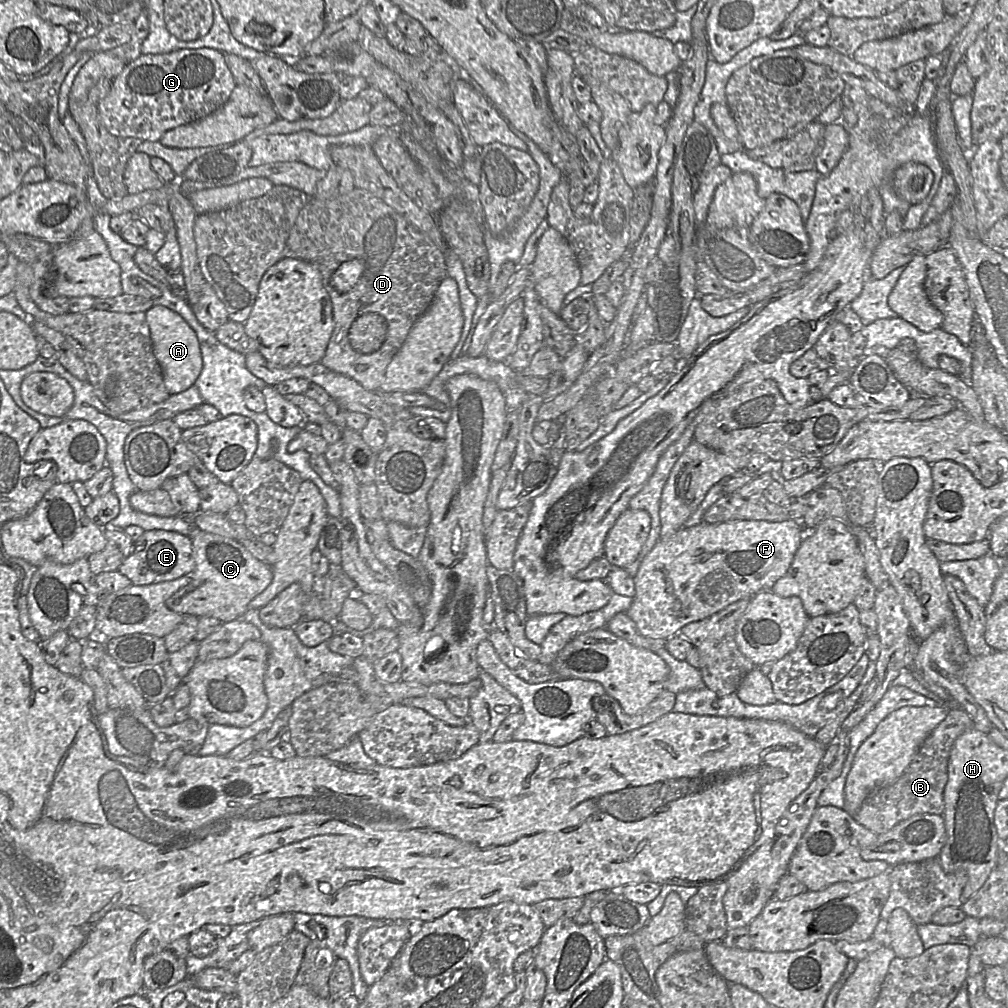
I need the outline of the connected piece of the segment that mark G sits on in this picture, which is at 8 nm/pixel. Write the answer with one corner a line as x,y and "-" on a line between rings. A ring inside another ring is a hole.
203,47
141,55
113,80
110,92
98,103
97,110
110,134
159,142
168,130
204,118
221,107
236,86
225,54
216,49

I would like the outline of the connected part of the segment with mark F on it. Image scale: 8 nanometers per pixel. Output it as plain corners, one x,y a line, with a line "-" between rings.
738,520
733,522
722,522
714,524
702,521
700,524
694,527
682,527
669,537
659,539
653,549
641,562
637,574
633,578
635,594
632,597
632,603
626,613
635,623
641,635
650,638
661,638
668,640
669,638
678,635
681,628
687,624
703,620
724,609
728,605
731,605
744,598
752,598
755,594
761,591
770,591
775,582
783,577
788,571
795,553
797,552
804,538
804,527
799,520
787,520
783,522

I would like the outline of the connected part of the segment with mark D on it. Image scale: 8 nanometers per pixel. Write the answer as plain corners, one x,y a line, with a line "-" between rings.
274,185
268,193
261,197
242,201
227,209
198,214
194,222
194,240
196,244
197,260
203,278
213,288
217,297
224,304
228,319
240,323
244,323
249,318
251,311
253,310
258,294
259,284
263,275
280,259
296,258
315,264
319,269
321,276
323,274
323,283
325,287
329,276
337,268
337,266
339,268
342,264
347,263
350,260
359,261
361,273
360,283
357,289
349,289
345,292
339,292
330,286
327,287
333,306
334,330
329,340
326,353
320,363
330,370
352,378
371,392
378,392
381,390
381,385
385,378
387,366
403,345
414,322
431,304
441,280
446,276
444,253
434,245
430,238
410,225
399,213
387,205
383,200
363,189
353,188
348,193
345,193
337,198
331,200
321,200
310,198
304,192
289,186

